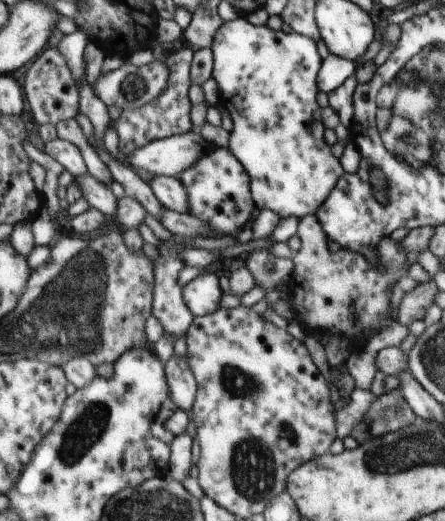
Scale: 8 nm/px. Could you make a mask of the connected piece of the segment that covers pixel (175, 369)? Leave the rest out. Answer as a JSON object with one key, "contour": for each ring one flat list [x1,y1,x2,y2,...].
{"contour":[[187,355,181,359,173,356,165,366,175,405,190,414,196,402,198,381,191,371]]}

